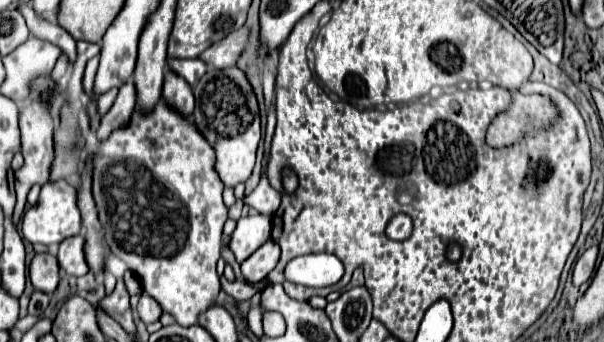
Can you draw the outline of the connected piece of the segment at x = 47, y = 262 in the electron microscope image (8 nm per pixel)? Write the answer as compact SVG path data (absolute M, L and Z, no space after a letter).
M35 254L29 266L29 278L35 290L53 294L59 284L59 264L57 258L51 254Z

